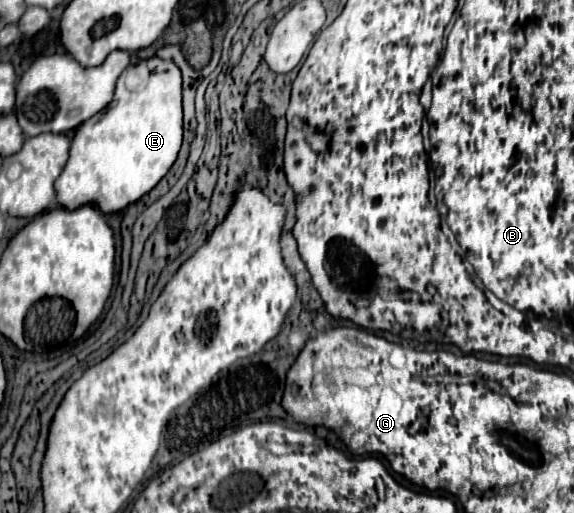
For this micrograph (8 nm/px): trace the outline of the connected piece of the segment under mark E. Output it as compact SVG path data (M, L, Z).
M157 56L141 60L135 66L123 70L117 80L115 96L109 106L89 120L85 120L71 142L71 156L55 182L57 202L65 208L79 208L85 204L97 204L103 214L113 214L149 194L159 180L173 166L183 136L183 110L181 110L181 72L173 60L161 60Z

